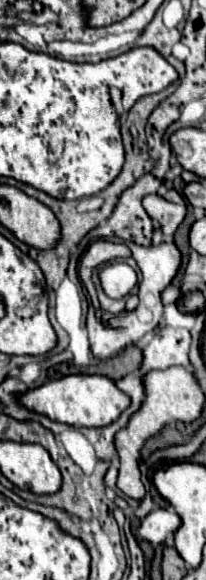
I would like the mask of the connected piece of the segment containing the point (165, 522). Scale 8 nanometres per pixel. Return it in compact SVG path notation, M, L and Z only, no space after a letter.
M156 508L146 518L142 518L138 534L150 544L162 544L180 526L180 518L172 508Z

